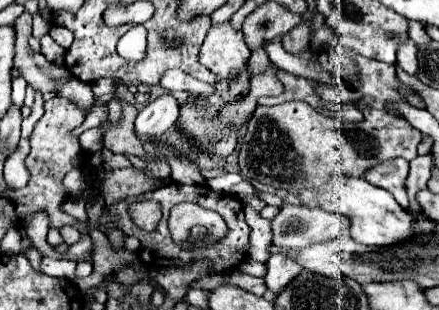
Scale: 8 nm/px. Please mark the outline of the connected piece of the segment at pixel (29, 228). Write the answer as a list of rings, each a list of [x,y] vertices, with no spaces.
[[[44,213],[40,215],[32,215],[34,219],[24,225],[24,231],[28,235],[28,239],[32,241],[32,245],[46,257],[54,257],[54,259],[66,259],[61,253],[58,253],[56,249],[52,249],[48,243],[46,243],[46,233],[48,233],[48,217]]]

